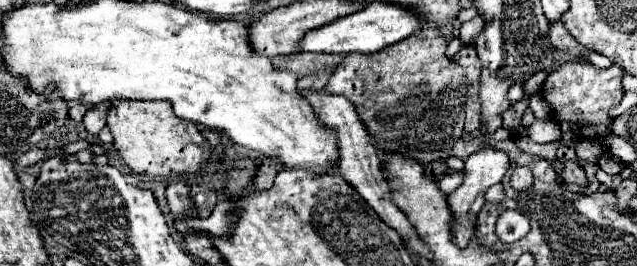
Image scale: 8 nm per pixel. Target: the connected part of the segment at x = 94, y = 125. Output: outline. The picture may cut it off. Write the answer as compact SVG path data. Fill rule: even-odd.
M111 101L109 103L99 103L97 107L89 107L87 109L87 131L91 135L97 135L103 127L105 127L105 119L107 119L107 111L111 107Z

